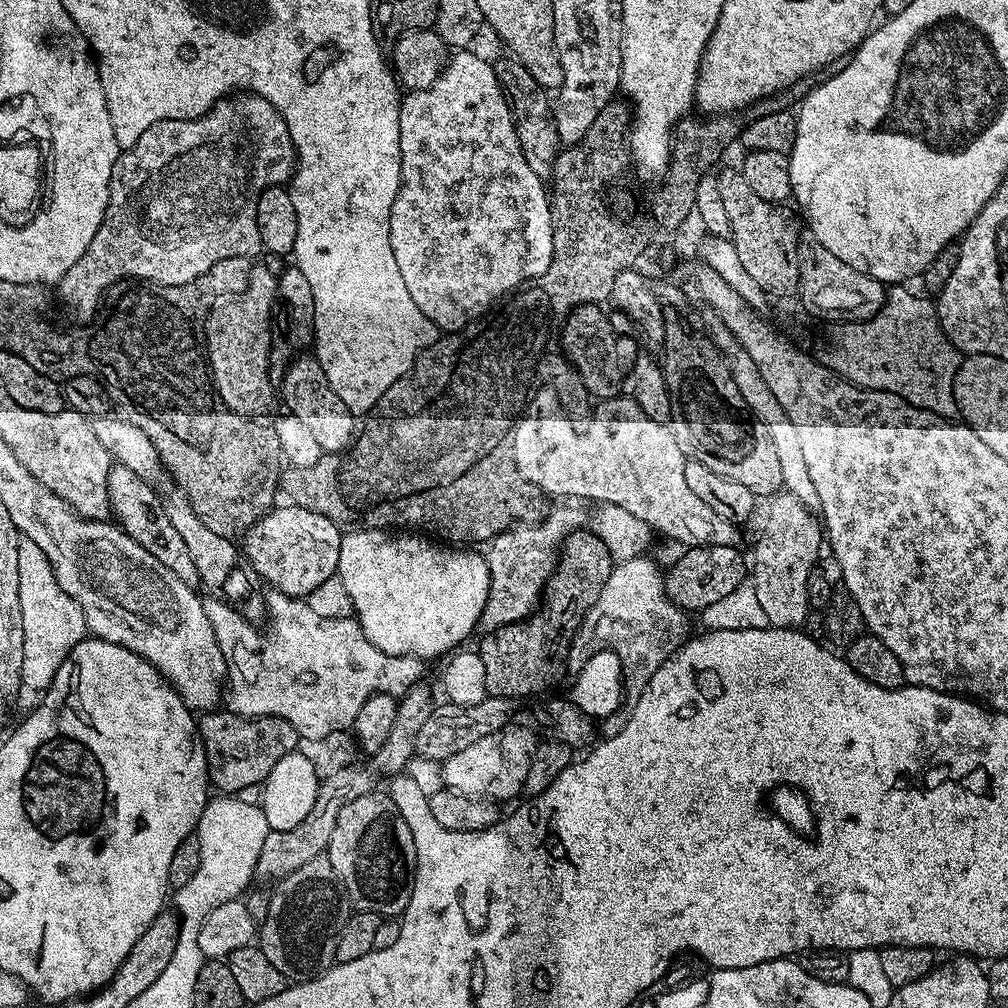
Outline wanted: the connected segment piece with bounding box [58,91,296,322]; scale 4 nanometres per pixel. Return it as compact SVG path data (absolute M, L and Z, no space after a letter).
M241 91L239 94L229 95L227 98L219 100L205 116L199 116L193 120L160 120L154 126L150 126L150 130L146 130L146 134L142 134L142 138L138 138L138 142L133 148L123 149L116 157L102 226L98 226L98 234L94 234L94 242L90 242L86 254L82 254L82 258L78 258L78 262L74 262L74 266L70 266L70 270L58 285L60 300L64 303L65 310L76 319L73 321L88 322L96 315L105 292L113 284L136 281L178 286L186 282L194 282L194 278L206 274L206 270L210 270L210 266L214 266L214 262L222 262L222 258L259 257L262 252L262 238L258 234L256 207L260 192L267 188L287 185L295 171L296 147L290 138L290 130L282 118L282 114L274 106L270 106L270 102L266 102L266 98L255 96L253 92Z

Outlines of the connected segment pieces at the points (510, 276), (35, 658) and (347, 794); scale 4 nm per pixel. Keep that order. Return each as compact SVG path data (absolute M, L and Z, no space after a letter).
M453 51L448 57L448 63L440 71L440 77L429 88L408 92L400 102L400 189L390 210L390 246L394 246L394 259L398 262L398 271L402 273L410 298L414 298L414 306L418 306L418 310L422 310L422 314L426 314L428 321L437 329L444 328L440 330L464 328L470 321L483 317L497 301L519 289L520 285L535 282L539 276L546 274L552 257L549 189L541 176L530 170L522 154L516 124L512 121L512 109L498 82L495 67L472 51Z
M21 539L18 546L18 598L22 598L22 685L25 689L33 688L36 694L40 694L52 685L54 674L58 666L62 666L66 654L70 654L77 642L85 639L84 615L80 604L74 602L74 598L70 598L62 586L58 586L54 570L42 550L38 550L34 542L25 539Z
M356 764L350 765L349 768L337 767L327 775L321 779L318 798L310 809L310 814L306 814L306 818L302 818L302 822L298 822L294 830L269 831L266 842L260 844L258 864L254 869L259 879L261 876L264 880L272 880L271 882L282 881L290 874L294 874L294 870L306 866L306 862L325 855L328 851L330 834L334 834L334 822L342 806L352 804L354 798L362 798L362 794L371 792L377 787L375 774L368 768L359 768Z

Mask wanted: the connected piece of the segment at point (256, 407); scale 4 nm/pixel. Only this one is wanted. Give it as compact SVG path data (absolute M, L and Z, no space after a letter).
M257 263L246 290L217 302L202 325L203 339L208 339L206 363L217 393L230 411L249 418L255 417L255 412L266 411L272 404L274 386L268 377L268 351L272 345L276 278L266 266Z

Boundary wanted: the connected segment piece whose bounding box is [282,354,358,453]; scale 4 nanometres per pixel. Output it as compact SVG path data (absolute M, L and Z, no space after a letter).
M301 354L293 360L284 375L283 388L284 404L288 407L285 409L310 429L312 437L318 441L321 453L343 452L352 443L358 432L357 417L348 409L346 402L342 402L342 398L338 398L338 394L334 394L315 355Z

